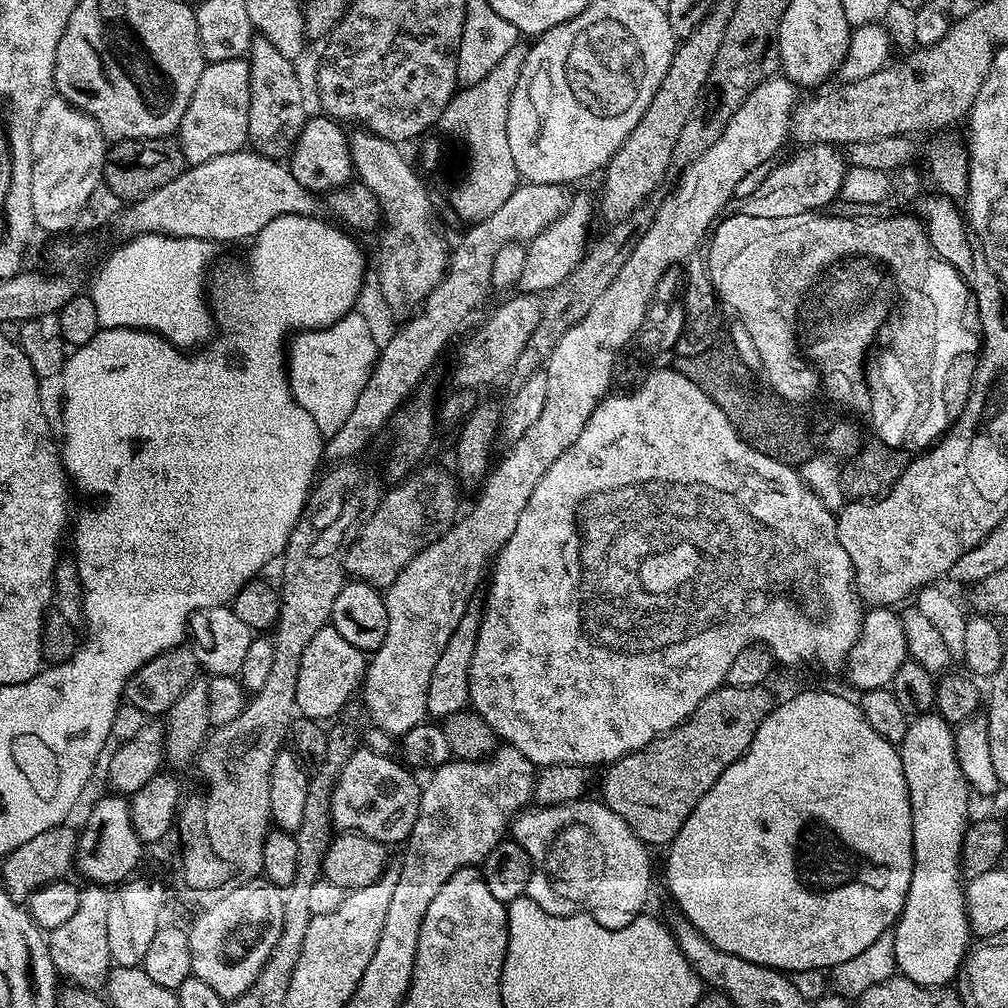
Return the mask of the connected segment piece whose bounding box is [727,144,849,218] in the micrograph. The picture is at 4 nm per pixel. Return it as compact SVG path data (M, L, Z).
M810 144L796 151L800 152L769 171L766 182L762 182L754 194L730 201L727 211L766 218L790 218L790 214L827 209L828 204L839 197L844 176L848 173L845 153L834 144Z

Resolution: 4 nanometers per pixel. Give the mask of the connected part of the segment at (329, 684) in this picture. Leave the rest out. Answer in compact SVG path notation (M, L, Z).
M326 626L322 630L318 630L318 634L314 634L314 638L310 638L310 642L306 645L306 650L302 654L302 666L298 666L298 686L296 687L296 711L301 716L310 718L311 720L318 720L321 722L328 722L331 716L336 716L344 708L344 703L351 698L352 695L357 695L358 689L364 683L364 669L366 667L365 653L359 652L350 642L346 642L346 638L342 638L342 634L338 634L338 630L331 626Z

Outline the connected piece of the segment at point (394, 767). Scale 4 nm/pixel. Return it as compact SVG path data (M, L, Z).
M365 746L357 747L336 775L336 785L332 787L333 829L341 833L360 832L385 846L393 846L399 840L400 843L407 841L420 813L422 784L411 776L412 772L399 759L392 759L391 755L383 756Z

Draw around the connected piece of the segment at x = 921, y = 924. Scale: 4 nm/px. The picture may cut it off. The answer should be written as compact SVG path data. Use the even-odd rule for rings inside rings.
M925 714L917 716L909 723L906 730L906 738L898 745L902 770L906 774L906 786L910 794L910 810L912 811L912 881L908 897L904 903L904 908L900 912L900 919L894 925L894 954L896 955L896 967L899 975L905 976L907 980L913 980L916 984L921 984L927 988L942 988L951 985L960 972L960 963L964 961L964 956L970 947L970 929L968 926L968 911L964 905L965 881L962 879L960 871L960 855L962 854L962 842L970 823L968 817L968 794L970 787L967 778L963 776L962 767L955 757L955 731L953 725L943 720L938 714Z

